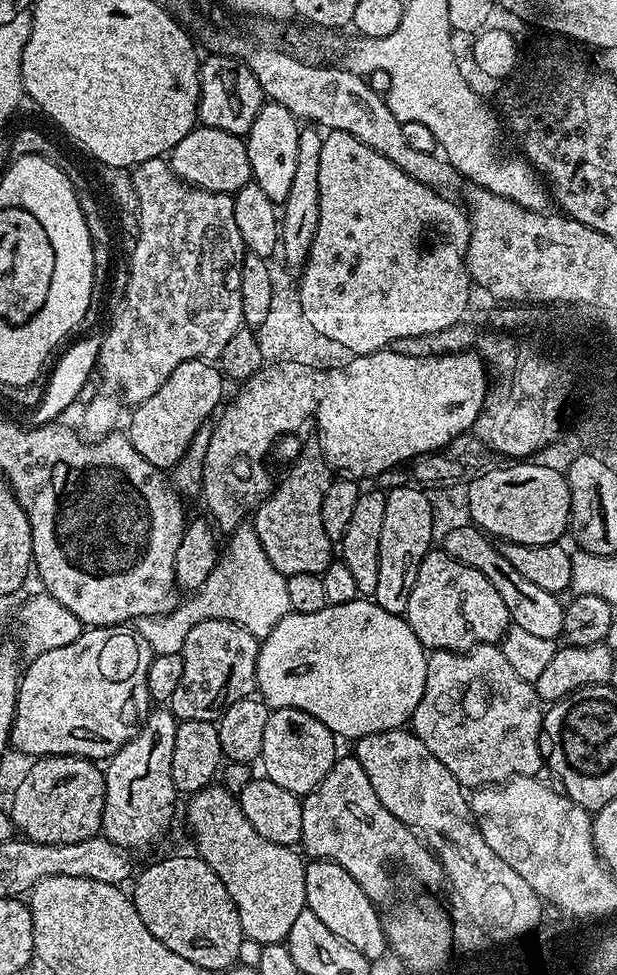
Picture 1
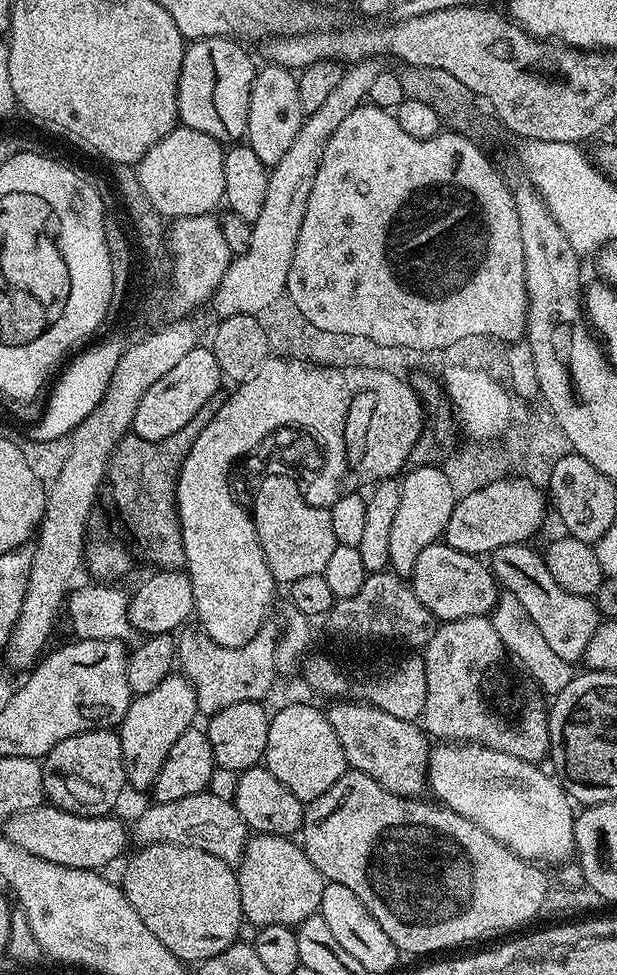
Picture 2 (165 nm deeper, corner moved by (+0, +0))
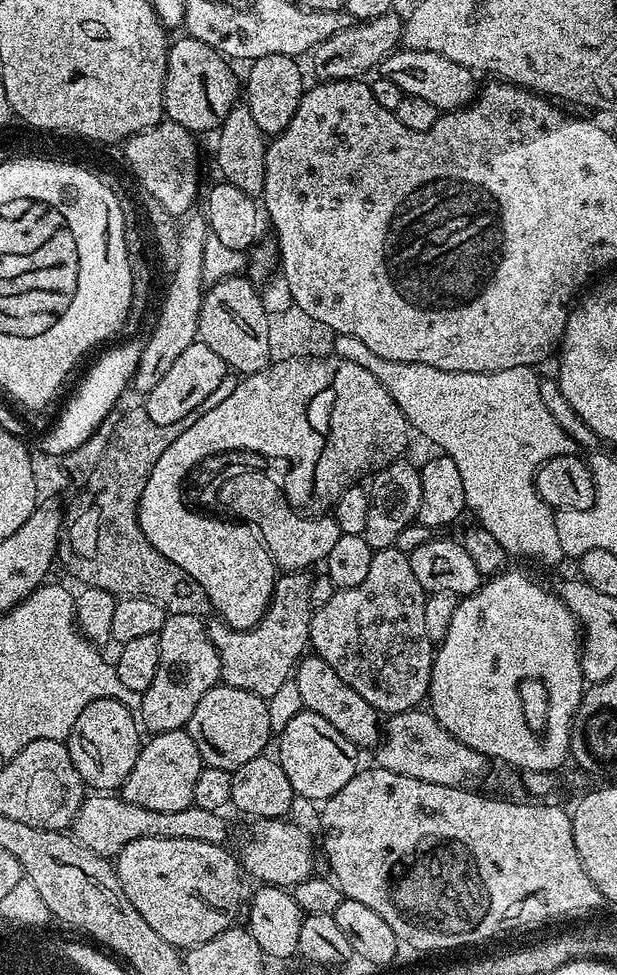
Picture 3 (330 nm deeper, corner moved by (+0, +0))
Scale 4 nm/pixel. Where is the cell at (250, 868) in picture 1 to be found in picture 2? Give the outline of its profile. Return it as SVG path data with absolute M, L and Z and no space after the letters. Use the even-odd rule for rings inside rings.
M259 834L249 839L238 865L236 881L243 919L247 923L249 920L256 930L266 926L299 926L306 918L317 915L326 883L295 839Z

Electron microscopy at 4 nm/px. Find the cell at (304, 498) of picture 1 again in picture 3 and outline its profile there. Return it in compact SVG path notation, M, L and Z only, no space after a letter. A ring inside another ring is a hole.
M269 474L240 475L232 485L232 501L236 516L252 525L260 533L272 560L281 573L312 570L315 564L323 565L328 559L330 549L338 542L340 527L335 518L320 514L313 518L297 512L285 496L279 479L272 480Z

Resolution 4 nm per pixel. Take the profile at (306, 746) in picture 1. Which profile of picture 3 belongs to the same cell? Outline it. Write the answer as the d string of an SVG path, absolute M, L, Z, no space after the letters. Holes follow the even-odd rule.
M307 710L299 712L278 733L280 753L278 759L282 770L286 770L286 778L290 778L290 786L296 791L297 797L304 800L323 802L330 799L361 767L361 749L344 737L339 730L334 730L322 714L314 714Z

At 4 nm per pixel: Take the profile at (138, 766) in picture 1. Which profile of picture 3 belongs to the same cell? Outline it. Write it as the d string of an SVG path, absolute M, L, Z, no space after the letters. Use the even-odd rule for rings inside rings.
M171 614L165 619L160 637L160 657L154 682L143 693L141 708L138 711L142 724L149 733L169 732L184 728L190 722L190 714L202 697L221 683L220 659L214 642L210 642L205 621L190 614Z

